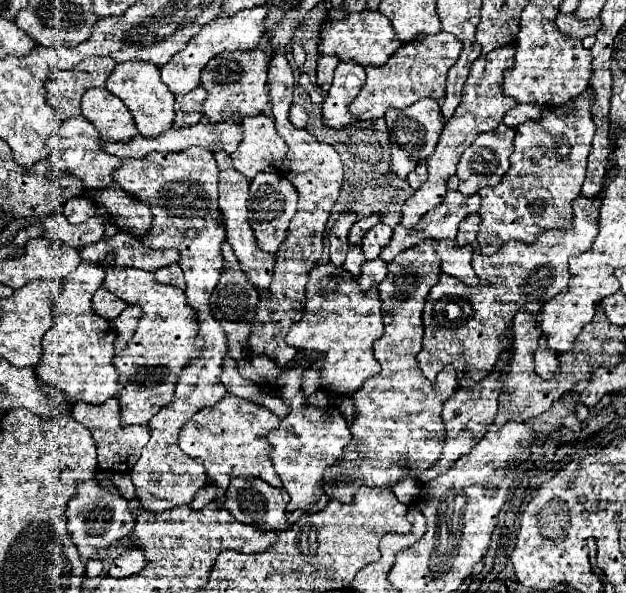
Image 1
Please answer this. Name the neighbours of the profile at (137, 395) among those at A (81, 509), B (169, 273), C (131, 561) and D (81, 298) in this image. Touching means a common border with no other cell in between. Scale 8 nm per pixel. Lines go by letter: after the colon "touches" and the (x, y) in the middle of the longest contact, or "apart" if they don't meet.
A: apart
B: touches (167, 284)
C: apart
D: touches (117, 373)

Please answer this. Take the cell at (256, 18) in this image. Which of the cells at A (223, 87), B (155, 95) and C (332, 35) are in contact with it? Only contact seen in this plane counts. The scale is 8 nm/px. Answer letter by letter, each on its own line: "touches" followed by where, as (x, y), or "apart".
A: touches (221, 53)
B: touches (164, 83)
C: apart

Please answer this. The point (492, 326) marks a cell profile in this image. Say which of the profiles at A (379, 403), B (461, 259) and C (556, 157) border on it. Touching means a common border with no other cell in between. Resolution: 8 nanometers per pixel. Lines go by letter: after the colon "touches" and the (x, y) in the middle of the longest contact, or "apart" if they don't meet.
A: touches (420, 344)
B: touches (473, 270)
C: touches (537, 233)

